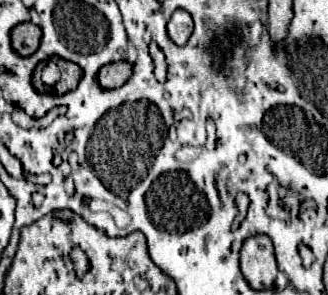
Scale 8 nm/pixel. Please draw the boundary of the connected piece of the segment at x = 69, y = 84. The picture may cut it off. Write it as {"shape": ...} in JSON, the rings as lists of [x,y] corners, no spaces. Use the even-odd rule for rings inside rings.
{"shape":[[[51,57],[49,61],[53,61],[61,71],[61,79],[59,79],[59,83],[55,87],[51,87],[51,91],[55,91],[57,95],[73,91],[79,85],[81,77],[83,77],[83,69],[79,65],[75,65],[75,63],[71,63],[71,61],[61,59],[61,57]]]}

